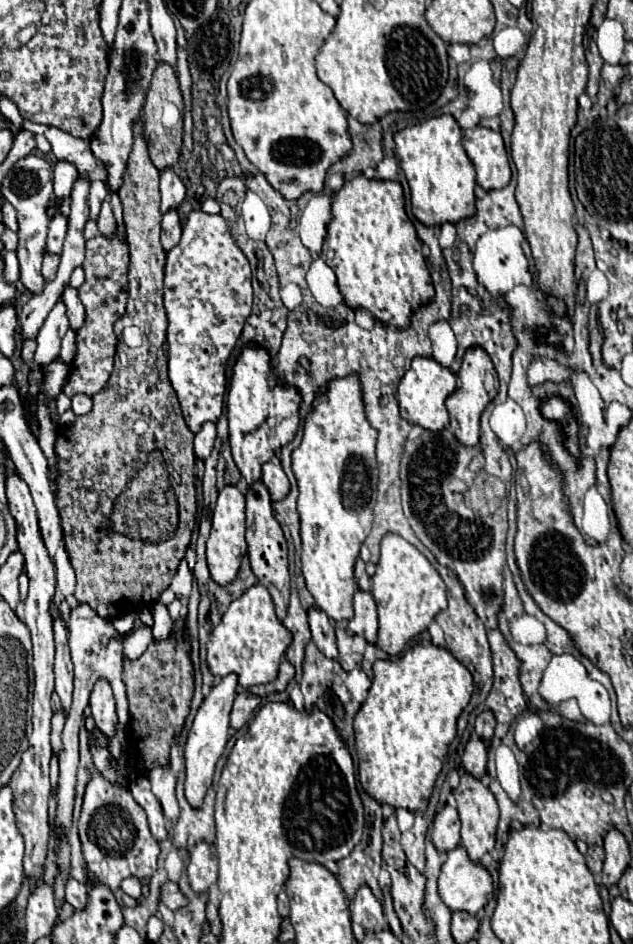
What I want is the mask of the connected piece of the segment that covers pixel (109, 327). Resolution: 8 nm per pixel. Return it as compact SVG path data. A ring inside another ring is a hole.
M119 230L113 232L111 238L97 234L87 240L87 256L83 262L85 282L79 288L79 298L85 306L85 324L77 330L77 356L71 362L69 378L63 386L63 392L73 398L75 394L97 394L111 376L115 342L119 342L113 334L113 324L125 314L127 298L129 298L129 282L127 282L127 266L129 266L129 248Z

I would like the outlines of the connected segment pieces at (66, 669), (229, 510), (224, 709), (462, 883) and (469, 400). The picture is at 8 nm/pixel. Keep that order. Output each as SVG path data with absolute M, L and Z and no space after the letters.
M51 608L51 614L55 614L55 692L61 698L61 708L65 716L69 716L71 708L71 696L73 696L73 670L71 670L71 654L67 646L67 628L61 620L57 608Z
M225 486L219 490L219 498L211 518L211 534L207 540L207 564L213 580L221 586L231 582L241 566L245 550L245 496L239 492L237 486Z
M229 674L219 680L215 688L211 688L209 696L201 704L199 712L195 714L195 720L189 728L187 742L185 742L185 798L191 804L191 808L201 808L205 792L209 790L213 782L213 772L215 764L221 758L225 744L229 740L229 712L235 700L235 688L237 688L237 678L235 674Z
M463 846L451 850L451 854L445 856L445 862L441 866L441 874L439 874L439 896L445 902L445 906L453 912L463 910L469 914L477 914L493 896L493 882L491 876L485 868L475 866L469 858L467 852L463 850Z
M473 346L465 352L463 356L463 364L461 364L461 370L457 372L457 378L461 382L461 386L447 396L445 400L445 406L447 406L447 412L449 412L449 426L451 430L455 432L455 436L467 444L467 446L475 446L475 442L479 442L479 418L485 410L485 406L491 402L493 394L485 390L485 374L487 372L495 372L493 370L493 364L491 364L491 358L489 354L481 348L481 346Z

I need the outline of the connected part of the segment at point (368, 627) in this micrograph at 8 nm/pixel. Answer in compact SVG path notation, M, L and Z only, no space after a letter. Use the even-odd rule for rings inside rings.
M355 592L355 614L349 620L347 628L353 634L363 636L369 644L377 640L377 606L371 592Z

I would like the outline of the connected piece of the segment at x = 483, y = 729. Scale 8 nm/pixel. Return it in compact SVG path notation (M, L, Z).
M485 710L477 716L477 722L475 722L475 734L483 740L483 742L489 742L493 738L493 728L495 728L495 716Z

